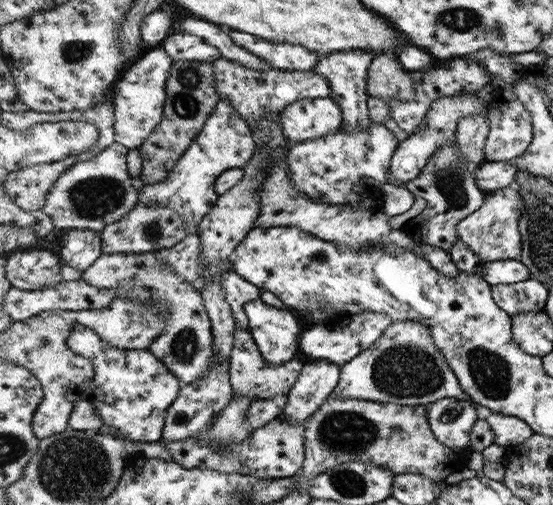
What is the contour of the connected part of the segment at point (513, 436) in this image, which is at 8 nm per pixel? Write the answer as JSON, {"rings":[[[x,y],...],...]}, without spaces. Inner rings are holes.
{"rings":[[[475,404],[478,410],[479,419],[488,421],[490,428],[494,431],[494,443],[503,445],[520,445],[527,442],[536,432],[525,420],[520,420],[517,416],[508,416],[504,413],[494,411]]]}

